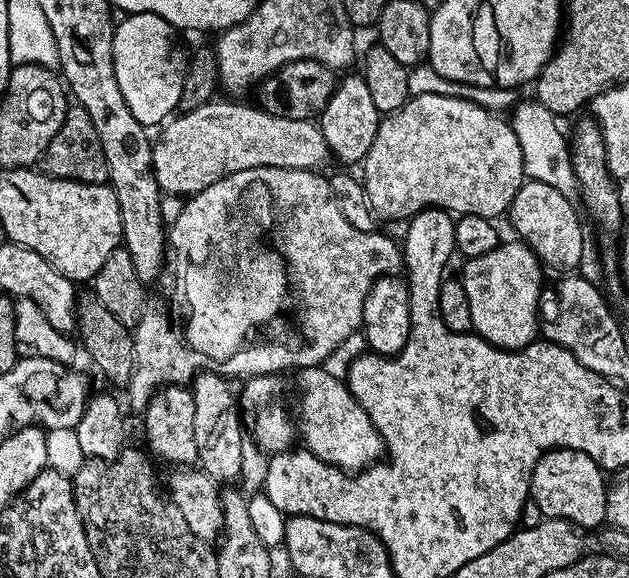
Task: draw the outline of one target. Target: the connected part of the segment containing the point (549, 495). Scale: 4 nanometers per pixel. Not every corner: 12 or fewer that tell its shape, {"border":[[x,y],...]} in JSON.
{"border":[[554,447],[531,474],[545,519],[580,529],[607,523],[602,467]]}

